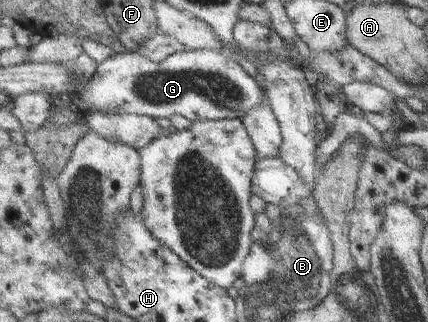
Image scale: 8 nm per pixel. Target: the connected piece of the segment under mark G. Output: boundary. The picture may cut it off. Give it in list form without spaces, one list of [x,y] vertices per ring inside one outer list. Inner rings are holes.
[[[187,50],[175,54],[163,61],[153,61],[140,53],[117,53],[109,60],[97,65],[97,70],[91,76],[91,84],[87,90],[76,99],[84,114],[91,112],[119,112],[129,115],[154,117],[159,120],[181,115],[192,124],[204,121],[223,121],[226,119],[242,119],[248,112],[262,103],[265,90],[258,83],[243,72],[237,59],[225,57],[216,51]]]

